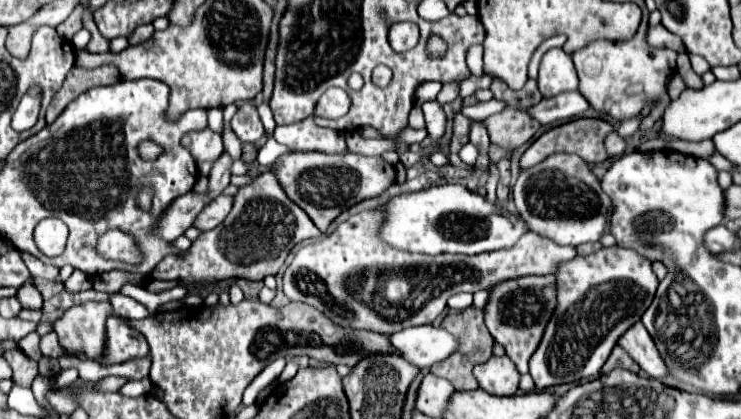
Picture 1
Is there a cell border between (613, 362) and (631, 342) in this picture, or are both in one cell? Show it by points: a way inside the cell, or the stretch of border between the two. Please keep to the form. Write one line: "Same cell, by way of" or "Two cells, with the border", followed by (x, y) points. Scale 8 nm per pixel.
Two cells, with the border (618, 344), (639, 365), (642, 373)

